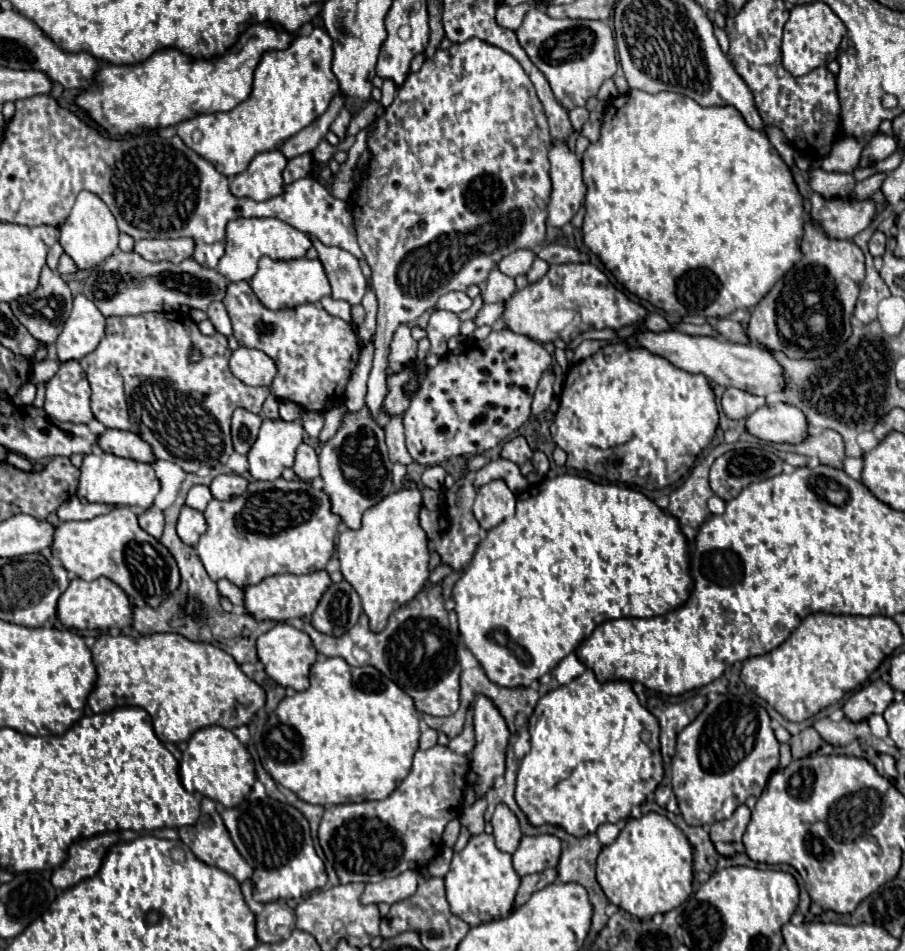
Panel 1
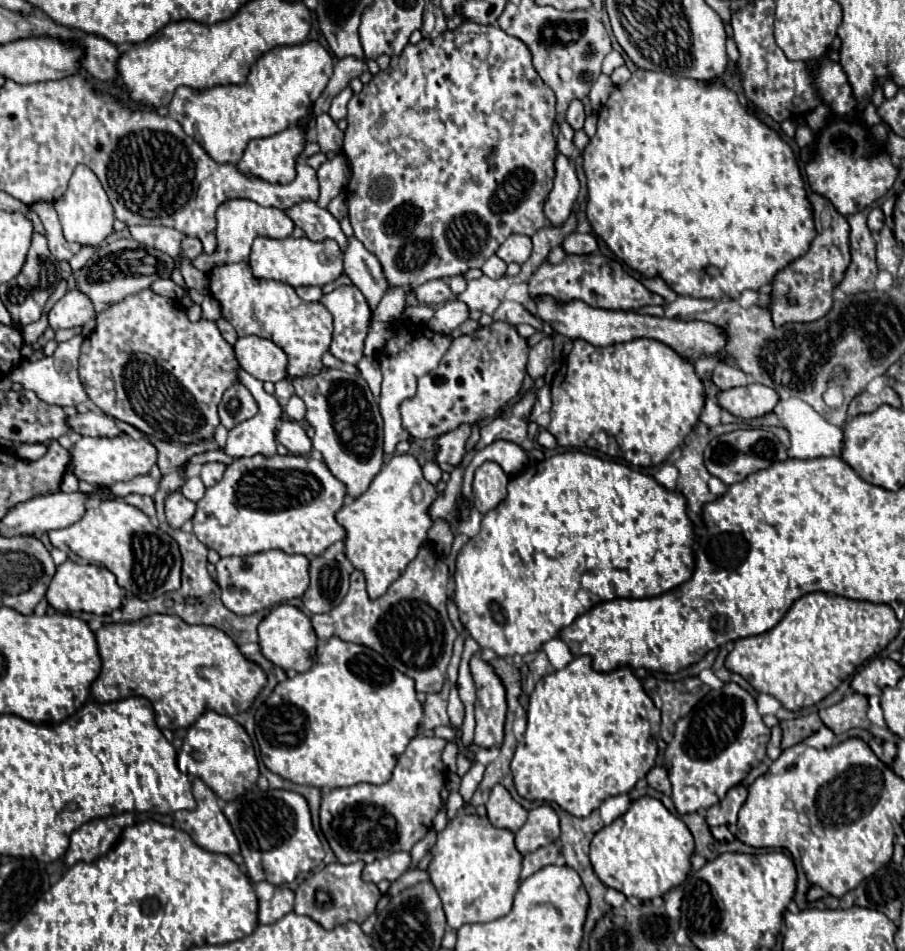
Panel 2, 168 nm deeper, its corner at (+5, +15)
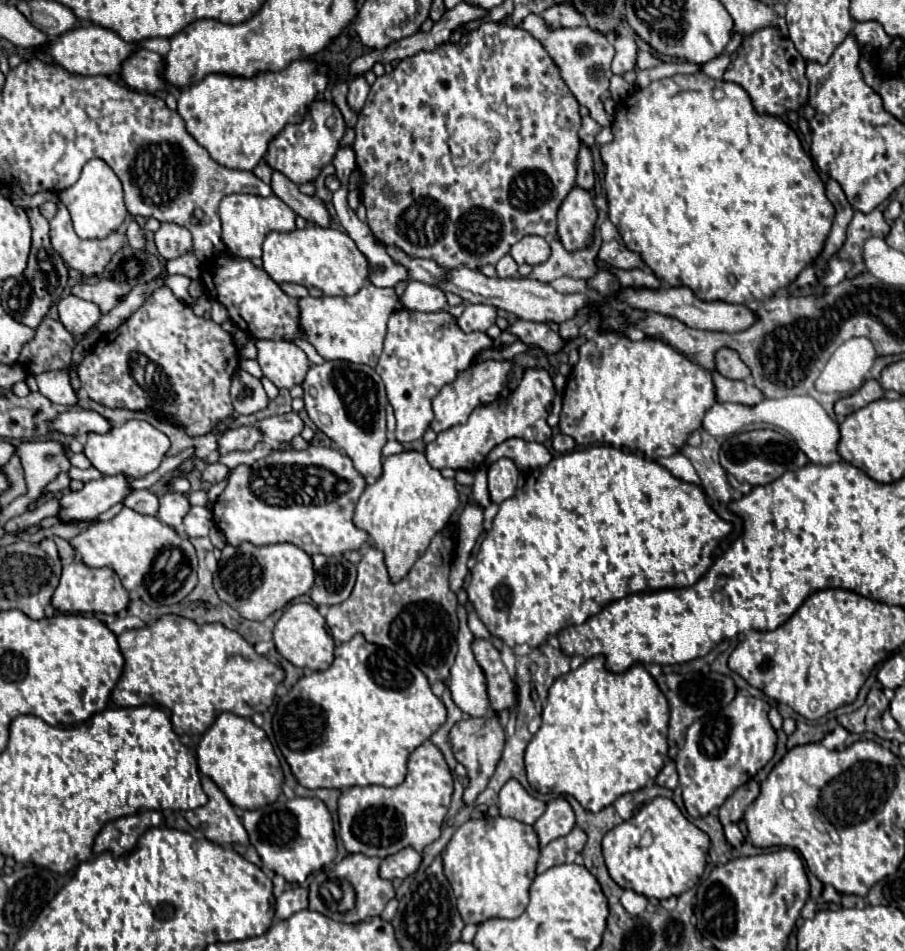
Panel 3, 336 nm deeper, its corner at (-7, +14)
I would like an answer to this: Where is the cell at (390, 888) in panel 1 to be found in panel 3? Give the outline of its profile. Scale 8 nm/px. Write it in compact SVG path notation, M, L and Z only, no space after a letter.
M403 848L403 850L399 850L397 854L391 854L391 856L387 856L387 858L381 862L379 874L381 874L381 878L385 878L385 880L407 878L407 876L411 876L413 872L417 872L419 864L421 864L421 854L415 852L413 848Z

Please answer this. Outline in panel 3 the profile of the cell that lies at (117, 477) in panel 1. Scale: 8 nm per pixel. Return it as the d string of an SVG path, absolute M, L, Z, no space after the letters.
M135 418L127 420L121 426L113 426L107 434L91 432L85 444L85 456L101 474L107 476L129 474L129 478L141 478L153 472L161 464L163 456L167 456L167 450L169 450L169 438L157 428L153 428L149 422Z

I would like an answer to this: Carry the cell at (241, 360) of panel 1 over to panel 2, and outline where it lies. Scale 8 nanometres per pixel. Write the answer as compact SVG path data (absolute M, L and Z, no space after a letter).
M247 335L247 337L239 337L233 349L239 365L259 381L277 383L287 377L287 371L285 371L287 355L273 341Z

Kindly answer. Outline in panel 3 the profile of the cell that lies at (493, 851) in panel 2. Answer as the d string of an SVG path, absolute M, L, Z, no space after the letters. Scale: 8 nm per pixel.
M479 818L469 820L463 826L459 826L443 850L443 866L445 876L455 892L457 898L457 910L465 924L481 924L489 918L519 918L527 904L529 904L529 886L535 878L535 864L539 858L539 838L533 830L533 826L523 824L513 818Z

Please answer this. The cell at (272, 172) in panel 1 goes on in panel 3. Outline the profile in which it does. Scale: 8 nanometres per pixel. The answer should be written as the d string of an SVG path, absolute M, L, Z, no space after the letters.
M315 100L309 104L309 112L305 114L303 122L285 126L283 132L269 144L265 162L271 168L287 174L287 178L295 184L313 182L321 174L323 166L331 164L345 130L347 126L341 110L331 100Z

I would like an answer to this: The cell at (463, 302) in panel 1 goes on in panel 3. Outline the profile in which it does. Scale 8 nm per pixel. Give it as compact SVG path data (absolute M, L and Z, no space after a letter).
M409 282L399 298L399 304L411 312L435 312L447 308L445 292L423 282Z

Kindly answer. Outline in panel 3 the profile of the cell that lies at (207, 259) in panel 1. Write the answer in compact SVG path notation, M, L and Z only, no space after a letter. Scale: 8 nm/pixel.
M187 252L171 262L167 262L167 274L181 274L187 278L199 278L199 260L193 252Z

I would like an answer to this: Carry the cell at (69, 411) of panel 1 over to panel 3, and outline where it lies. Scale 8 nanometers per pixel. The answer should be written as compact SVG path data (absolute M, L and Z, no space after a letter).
M43 372L39 376L35 376L37 384L39 384L39 392L49 398L53 404L63 404L63 406L75 406L79 396L77 392L71 388L69 382L69 372Z

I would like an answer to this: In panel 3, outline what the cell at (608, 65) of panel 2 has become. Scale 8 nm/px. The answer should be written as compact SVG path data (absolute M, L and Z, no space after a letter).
M639 52L639 56L637 56L637 66L641 68L641 70L645 70L645 68L653 68L653 66L657 66L657 64L661 64L663 60L661 58L655 58L651 52Z

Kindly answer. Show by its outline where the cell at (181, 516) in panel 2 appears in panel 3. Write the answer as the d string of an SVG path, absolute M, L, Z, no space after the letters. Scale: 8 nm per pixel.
M167 492L159 498L159 510L157 510L157 518L161 522L165 522L167 526L181 526L183 516L189 510L189 500L179 494L179 492Z

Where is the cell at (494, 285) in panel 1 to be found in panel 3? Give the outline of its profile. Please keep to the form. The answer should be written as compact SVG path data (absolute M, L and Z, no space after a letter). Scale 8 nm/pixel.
M507 254L497 262L497 276L499 278L513 278L517 276L517 262Z

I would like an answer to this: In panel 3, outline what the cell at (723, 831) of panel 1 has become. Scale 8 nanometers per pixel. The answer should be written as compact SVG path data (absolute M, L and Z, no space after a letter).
M755 780L743 784L719 808L718 818L723 826L738 822L744 816L747 806L759 796L759 784Z

